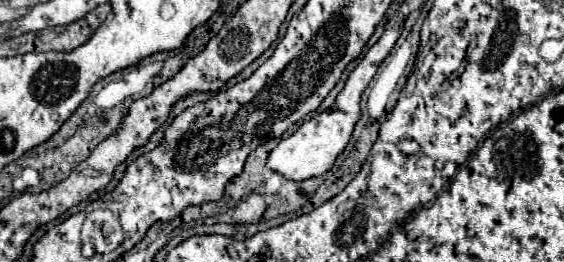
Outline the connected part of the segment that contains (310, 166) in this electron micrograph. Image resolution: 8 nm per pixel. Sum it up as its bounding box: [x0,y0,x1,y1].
[267,22,401,180]

